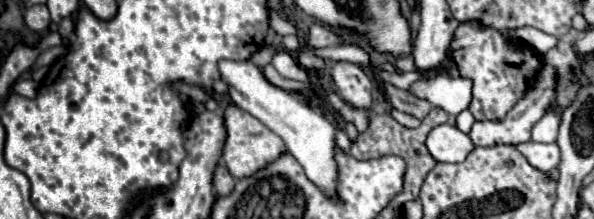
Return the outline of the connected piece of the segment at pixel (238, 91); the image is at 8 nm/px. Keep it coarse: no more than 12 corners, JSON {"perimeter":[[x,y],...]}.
{"perimeter":[[220,61],[230,99],[282,137],[308,179],[336,197],[336,127],[268,83]]}

